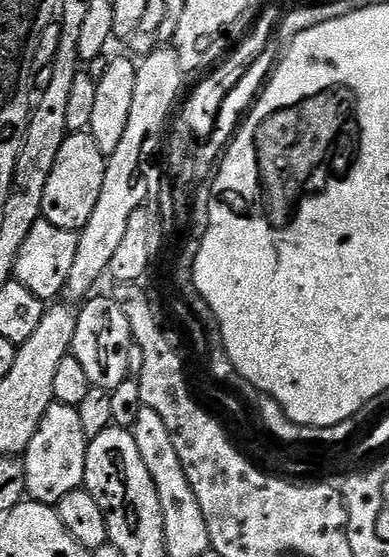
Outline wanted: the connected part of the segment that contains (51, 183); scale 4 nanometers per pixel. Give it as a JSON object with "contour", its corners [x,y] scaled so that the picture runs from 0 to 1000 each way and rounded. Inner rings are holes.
{"contour":[[[172,239],[165,259],[154,259],[144,296],[136,298],[123,316],[123,330],[113,338],[108,390],[116,399],[144,402],[144,409],[193,417],[221,408],[239,377],[247,375],[247,359],[257,359],[257,338],[267,338],[272,285],[247,260],[239,239]]]}

